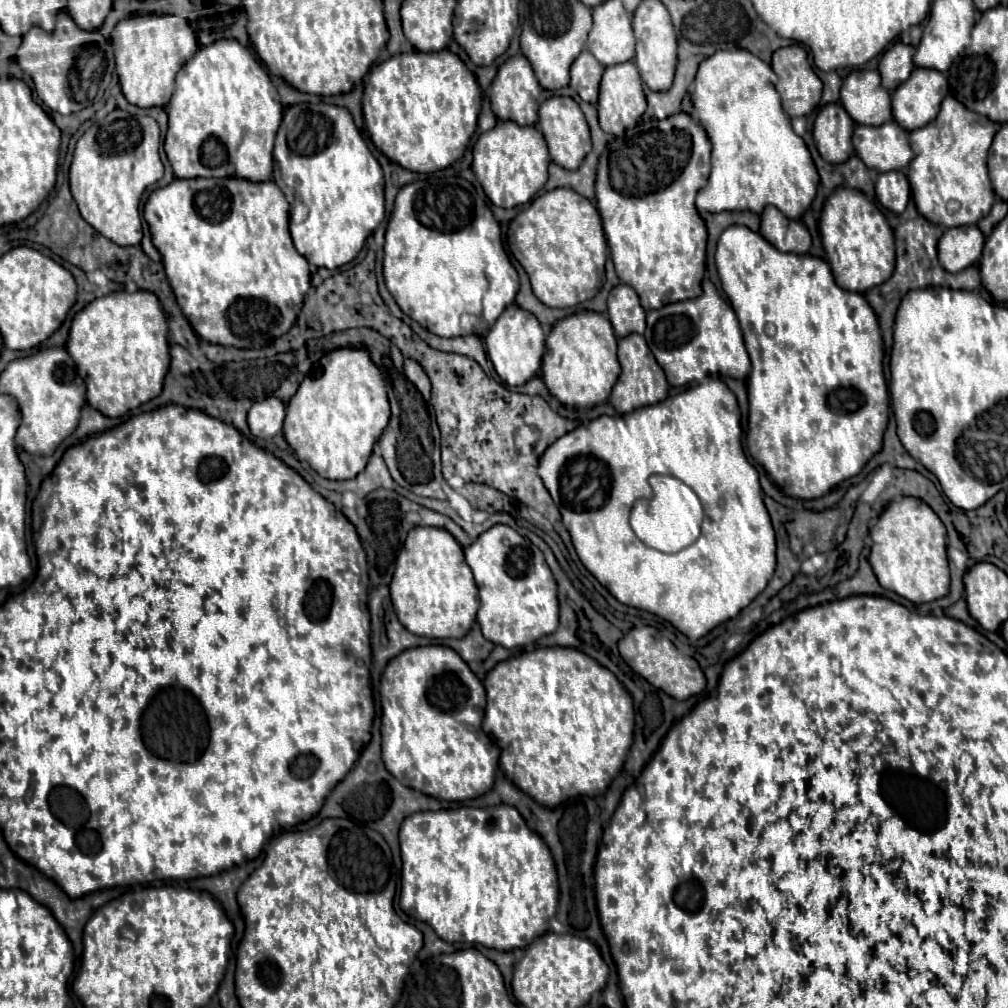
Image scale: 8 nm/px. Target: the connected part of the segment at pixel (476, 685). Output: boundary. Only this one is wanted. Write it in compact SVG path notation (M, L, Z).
M428 645L392 657L382 673L380 703L382 761L400 783L446 801L474 799L492 787L500 749L482 731L484 685L454 649Z

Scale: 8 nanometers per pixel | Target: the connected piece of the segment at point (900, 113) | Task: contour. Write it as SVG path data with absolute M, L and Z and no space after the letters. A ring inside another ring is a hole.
M916 67L912 75L892 93L894 119L906 131L924 127L936 117L940 103L948 95L948 81L940 71Z

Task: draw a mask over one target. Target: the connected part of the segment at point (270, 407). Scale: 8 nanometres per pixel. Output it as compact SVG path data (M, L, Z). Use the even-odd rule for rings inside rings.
M276 397L256 401L248 411L248 425L254 437L268 439L282 431L284 403Z

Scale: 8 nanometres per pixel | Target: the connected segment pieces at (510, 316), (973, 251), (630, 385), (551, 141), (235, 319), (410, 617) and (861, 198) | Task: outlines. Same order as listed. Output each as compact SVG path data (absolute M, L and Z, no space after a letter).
M512 303L506 307L504 315L500 315L500 319L496 319L496 323L486 333L484 343L496 373L508 385L522 385L540 371L542 353L544 353L544 331L540 327L540 321L520 305Z
M976 225L950 227L944 231L938 243L940 265L950 273L958 273L978 263L982 247L984 247L984 235Z
M626 335L624 339L618 339L618 361L622 365L620 379L616 381L612 393L610 393L610 403L616 409L616 413L630 413L638 407L652 405L662 401L668 395L668 381L662 371L662 367L656 363L652 351L646 345L646 339L642 335Z
M550 97L540 105L538 111L538 123L536 127L544 133L548 151L554 163L558 163L564 169L576 169L584 155L592 149L590 145L590 131L588 123L584 119L584 113L580 111L578 103L572 97Z
M196 177L196 179L174 179L170 185L160 187L156 191L150 193L146 205L144 205L144 219L150 227L152 233L152 243L158 249L158 253L162 255L162 265L166 271L166 277L174 289L176 301L184 313L184 317L188 319L188 323L192 325L192 329L210 343L218 343L218 345L232 345L232 347L240 347L240 349L260 349L270 345L276 337L284 335L292 323L296 321L304 295L310 289L310 265L308 261L298 255L298 251L292 245L290 239L290 231L288 231L288 221L290 221L290 211L288 211L288 201L284 197L284 193L280 191L280 187L276 187L274 181L262 181L262 183L254 183L248 179L240 179L240 177L226 177L226 179L204 179L204 177Z
M414 527L396 559L390 595L400 623L414 635L430 639L464 637L480 607L478 587L470 567L464 563L462 547L440 527Z
M838 187L824 203L820 235L836 283L848 291L864 293L884 283L894 271L894 235L880 209L862 191Z

